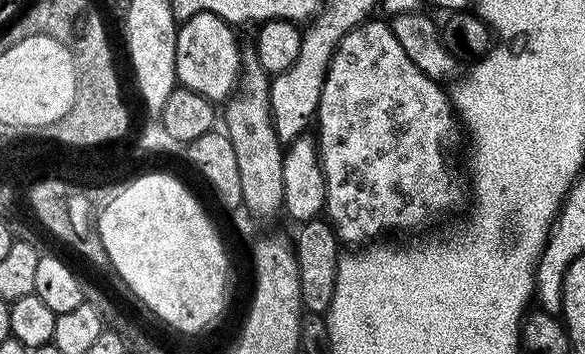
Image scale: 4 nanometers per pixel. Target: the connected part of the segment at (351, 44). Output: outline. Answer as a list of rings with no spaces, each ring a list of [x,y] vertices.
[[[369,19],[358,27],[354,27],[344,36],[342,43],[338,43],[328,68],[328,74],[322,83],[322,99],[318,103],[314,118],[314,133],[316,129],[315,136],[318,138],[320,150],[320,166],[326,183],[326,217],[336,230],[336,236],[348,247],[363,247],[383,238],[380,237],[383,233],[392,233],[395,229],[401,229],[404,233],[424,229],[427,225],[434,224],[439,217],[454,212],[463,201],[464,204],[466,201],[465,182],[464,185],[460,182],[460,177],[456,174],[451,159],[448,158],[448,148],[462,141],[462,129],[458,124],[458,114],[452,104],[452,98],[441,82],[430,79],[430,75],[423,73],[414,63],[414,59],[410,59],[410,55],[406,55],[406,47],[402,47],[402,43],[398,43],[391,24],[387,20],[376,20]]]

